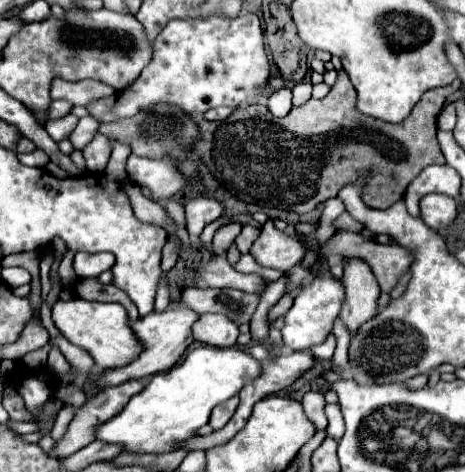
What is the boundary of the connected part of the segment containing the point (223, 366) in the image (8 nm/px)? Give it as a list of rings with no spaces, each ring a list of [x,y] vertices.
[[[199,345],[187,353],[187,359],[183,359],[181,363],[171,367],[171,371],[157,373],[141,393],[131,397],[131,401],[123,407],[123,411],[119,415],[97,425],[95,439],[105,441],[109,445],[121,445],[123,453],[159,455],[159,453],[175,451],[175,449],[179,449],[181,443],[193,439],[197,435],[199,427],[209,423],[209,415],[215,405],[237,395],[241,391],[241,387],[245,385],[245,381],[255,379],[259,373],[261,373],[261,363],[257,359],[253,359],[249,353],[245,353],[243,349],[235,349],[235,347],[215,349],[215,347]]]

